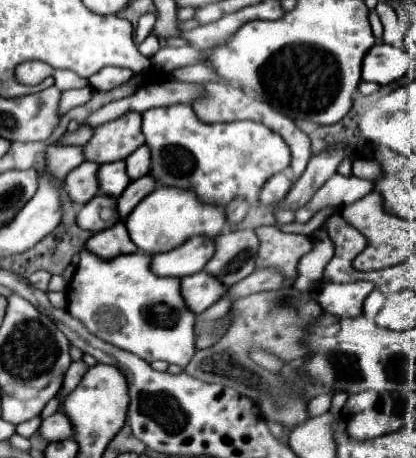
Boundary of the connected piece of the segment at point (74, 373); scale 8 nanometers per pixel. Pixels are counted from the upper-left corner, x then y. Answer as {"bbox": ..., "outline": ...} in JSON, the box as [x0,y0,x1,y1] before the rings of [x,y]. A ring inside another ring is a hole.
{"bbox":[58,362,86,410],"outline":[[[72,362],[72,364],[70,364],[70,368],[68,368],[68,372],[66,372],[64,386],[62,386],[62,390],[60,390],[60,408],[58,408],[58,410],[62,410],[62,404],[64,404],[66,396],[80,384],[84,372],[86,372],[86,366],[84,366],[82,362]]]}

